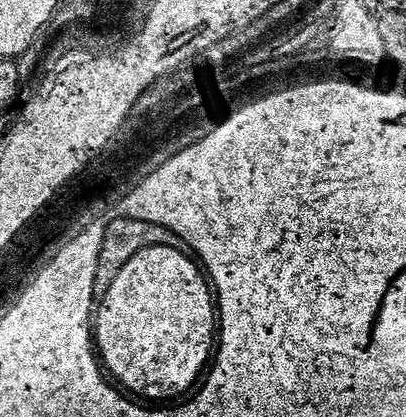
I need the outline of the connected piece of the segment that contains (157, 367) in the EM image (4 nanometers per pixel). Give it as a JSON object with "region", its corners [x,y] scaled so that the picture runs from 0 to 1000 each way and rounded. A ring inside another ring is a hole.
{"region":[[[384,588],[345,600],[340,609],[305,628],[291,662],[266,691],[261,710],[244,722],[232,763],[232,823],[259,890],[268,899],[273,894],[310,933],[335,945],[350,945],[369,959],[414,959],[458,942],[478,921],[485,923],[525,851],[534,791],[537,758],[527,705],[495,640],[475,621],[453,614],[429,595]]]}

